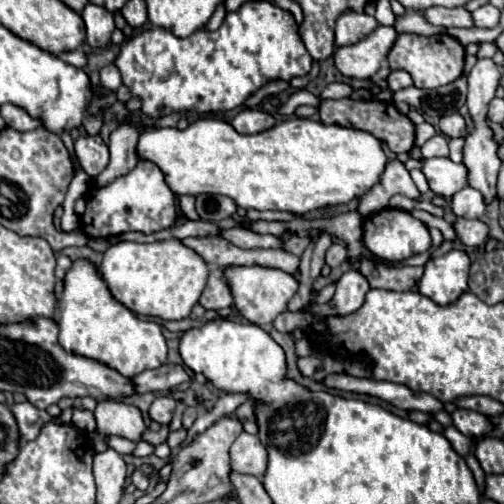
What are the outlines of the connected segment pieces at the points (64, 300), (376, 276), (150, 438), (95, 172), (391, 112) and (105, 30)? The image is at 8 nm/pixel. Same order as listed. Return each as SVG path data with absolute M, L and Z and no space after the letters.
M75 260L67 270L63 292L57 298L57 324L61 330L59 342L67 352L99 360L127 378L167 362L167 344L161 326L157 322L139 320L131 310L119 304L111 296L101 270L91 260Z
M363 260L359 270L367 278L371 288L383 288L383 290L393 290L393 292L413 290L423 276L423 266L389 268L389 266L377 266L369 260Z
M161 426L161 430L159 430L159 432L145 430L145 434L143 434L143 440L145 440L145 442L149 442L149 444L153 444L153 446L157 446L157 444L165 442L167 434L169 434L169 432L167 432L167 426Z
M79 134L75 140L75 154L83 166L83 170L95 178L105 170L105 158L109 156L105 142L99 136Z
M343 98L343 100L323 100L319 104L319 116L323 124L337 124L343 128L355 128L355 130L363 130L373 134L377 140L385 142L389 146L391 152L401 154L401 152L409 152L413 148L415 142L415 126L413 122L403 116L393 102L379 102L379 100L351 100L351 98Z
M87 4L81 12L81 18L87 26L87 44L91 48L105 48L111 40L111 34L115 30L113 14L97 4Z

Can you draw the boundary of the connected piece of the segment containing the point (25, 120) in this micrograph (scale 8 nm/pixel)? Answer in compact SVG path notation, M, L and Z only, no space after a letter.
M9 104L1 106L1 116L5 118L5 122L7 122L9 128L25 130L25 132L27 130L35 130L35 128L39 128L43 124L41 118L33 118L29 112L21 110L19 106L9 106Z

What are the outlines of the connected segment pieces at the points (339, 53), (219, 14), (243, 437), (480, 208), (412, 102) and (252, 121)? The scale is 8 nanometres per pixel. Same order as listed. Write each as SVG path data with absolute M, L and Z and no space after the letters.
M379 26L373 34L369 34L361 42L337 48L333 52L335 68L347 78L357 80L371 78L381 68L381 62L391 50L395 38L397 38L395 28Z
M222 2L213 13L212 17L209 19L208 23L205 26L205 29L208 31L215 31L219 28L219 26L222 24L225 16L226 16L226 10L224 6L224 2Z
M241 432L233 442L231 450L231 468L241 474L263 476L267 468L267 450L257 436Z
M463 188L453 196L451 202L451 210L457 218L467 218L467 220L475 220L481 218L485 212L485 202L483 202L483 194L475 188Z
M467 54L463 74L451 84L445 84L435 90L421 90L421 88L409 86L405 90L395 92L393 98L395 98L395 102L407 102L411 108L415 108L431 118L455 114L467 102L467 78L469 78L471 68L475 66L475 60L477 58L473 54Z
M241 110L233 120L231 120L233 128L241 134L259 134L261 130L269 130L271 126L275 126L275 118L267 112L261 110Z

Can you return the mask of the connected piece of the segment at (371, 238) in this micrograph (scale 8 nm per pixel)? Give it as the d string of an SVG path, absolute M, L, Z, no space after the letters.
M385 208L381 212L369 214L363 220L363 246L385 260L405 260L409 256L423 254L425 250L431 248L431 236L429 230L425 230L425 224L411 216L407 210L397 210L397 208Z

